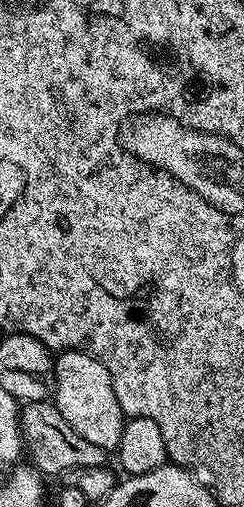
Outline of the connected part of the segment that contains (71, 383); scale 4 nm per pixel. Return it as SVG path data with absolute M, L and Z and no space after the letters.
M62 351L53 364L52 402L63 413L63 421L84 437L99 445L107 453L116 452L119 437L123 437L126 416L115 397L115 385L111 385L111 373L95 357L85 351Z

